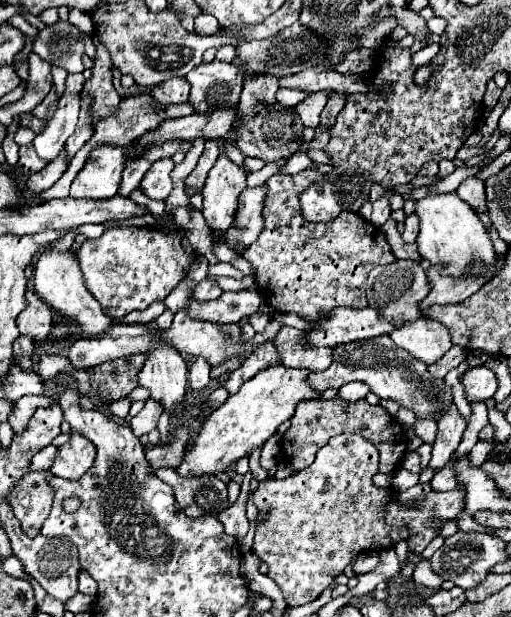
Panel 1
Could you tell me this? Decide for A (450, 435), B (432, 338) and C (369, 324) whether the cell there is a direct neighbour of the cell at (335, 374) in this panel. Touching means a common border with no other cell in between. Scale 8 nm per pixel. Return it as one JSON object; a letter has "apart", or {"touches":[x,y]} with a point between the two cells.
{"A":{"touches":[443,410]},"B":{"touches":[406,351]},"C":{"touches":[359,339]}}

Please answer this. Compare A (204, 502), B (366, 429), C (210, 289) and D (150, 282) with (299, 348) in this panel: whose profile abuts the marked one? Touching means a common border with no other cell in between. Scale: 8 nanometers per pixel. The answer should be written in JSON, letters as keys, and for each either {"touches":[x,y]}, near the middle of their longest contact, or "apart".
{"A":"apart","B":"apart","C":"apart","D":"apart"}

